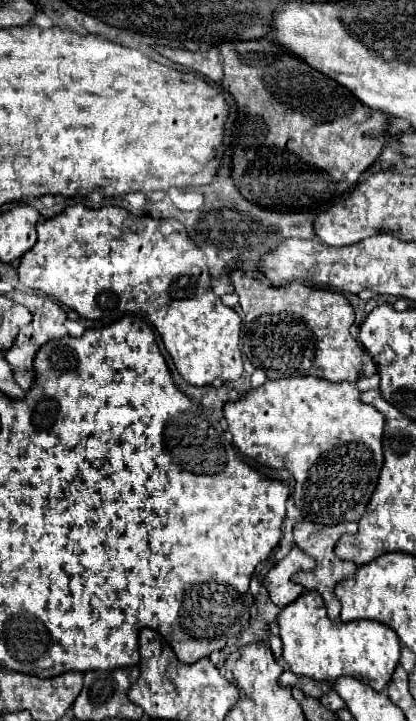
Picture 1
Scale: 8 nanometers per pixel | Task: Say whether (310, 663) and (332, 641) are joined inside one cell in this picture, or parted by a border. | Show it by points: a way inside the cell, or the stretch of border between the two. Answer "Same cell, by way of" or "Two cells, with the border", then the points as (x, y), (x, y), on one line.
Same cell, by way of (321, 651)

